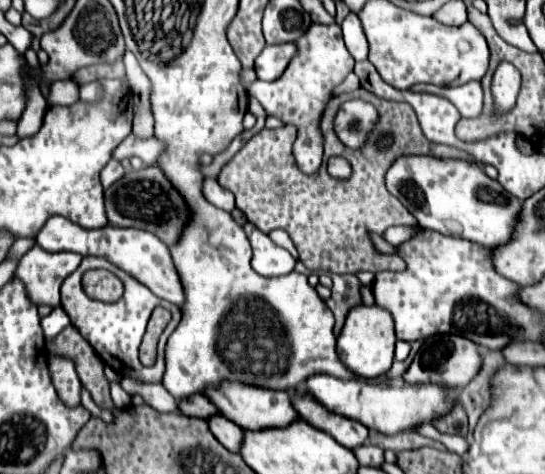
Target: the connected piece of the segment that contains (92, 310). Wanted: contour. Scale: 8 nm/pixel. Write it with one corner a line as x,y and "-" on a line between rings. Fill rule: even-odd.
83,257
81,265
75,269
75,273
71,273
65,281
63,281
63,287
61,287
61,307
65,309
65,313
69,315
71,319
71,325
77,327
77,331
83,335
83,339
95,349
95,353
115,371
121,371
125,375
131,375
139,381
145,381
145,383
161,383
163,379
163,373
165,373
165,345
167,337
175,331
175,327
179,325
181,321
181,309
173,303
167,303
159,297
155,297
145,285
141,285
137,279
133,279
131,275
127,275
125,271
113,267
113,273
115,277
119,277
125,285
125,293
123,297
117,301
117,303
103,303
103,301
93,301
91,297
85,295
83,287
81,287
81,277
85,271
89,269
107,269
107,267
113,267
107,259
103,257
-
157,305
163,305
163,307
169,307
169,311
173,313
173,321
170,321
165,330
163,331
159,343
157,345
157,363
153,367
145,367
139,363
139,357
137,357
137,349
139,349
139,343
141,343
141,337
145,333
145,325
149,321
149,315
151,311
157,307

